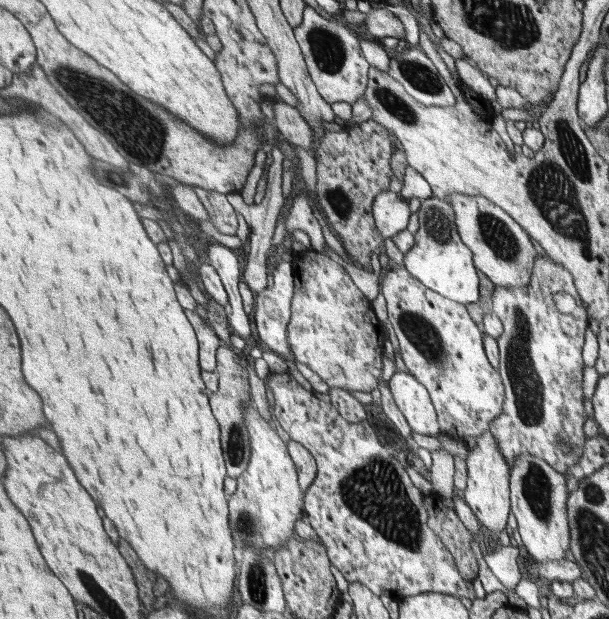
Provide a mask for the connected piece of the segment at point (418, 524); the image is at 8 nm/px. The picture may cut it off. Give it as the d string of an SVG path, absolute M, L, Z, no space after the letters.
M270 372L264 380L273 393L272 415L290 440L301 442L317 458L318 475L305 497L305 521L328 547L331 563L345 580L361 582L378 596L418 596L423 592L438 592L476 600L475 584L461 573L452 552L428 523L430 516L424 506L424 494L412 484L406 468L386 452L374 426L367 421L346 420L336 404L316 398L287 372Z

